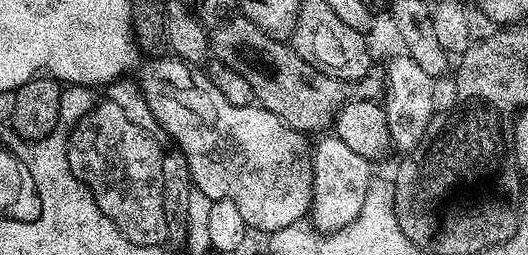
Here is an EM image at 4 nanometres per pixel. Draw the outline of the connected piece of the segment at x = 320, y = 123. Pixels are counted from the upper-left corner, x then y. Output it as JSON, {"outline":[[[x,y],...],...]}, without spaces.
{"outline":[[[244,24],[237,30],[237,38],[246,42],[259,57],[265,61],[269,69],[269,79],[259,86],[259,102],[266,110],[275,112],[275,116],[288,122],[291,128],[300,130],[306,135],[313,136],[316,130],[325,130],[337,121],[337,114],[347,101],[345,95],[346,83],[340,78],[319,72],[303,56],[293,51],[292,45],[267,36],[258,26]]]}

